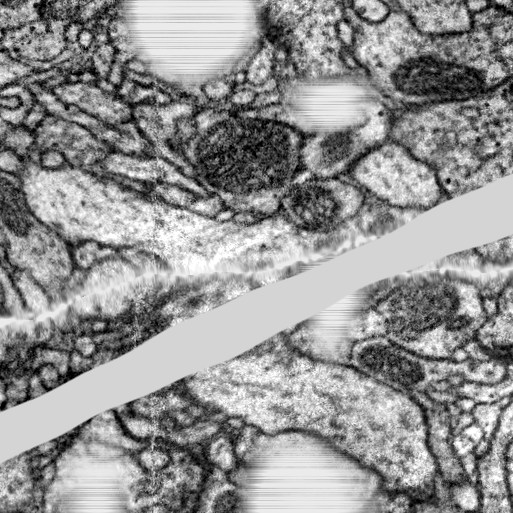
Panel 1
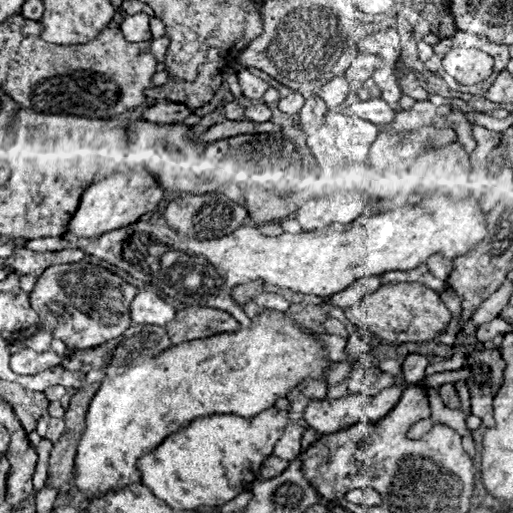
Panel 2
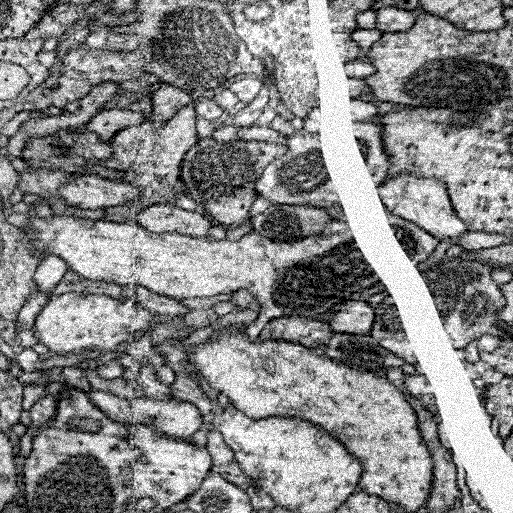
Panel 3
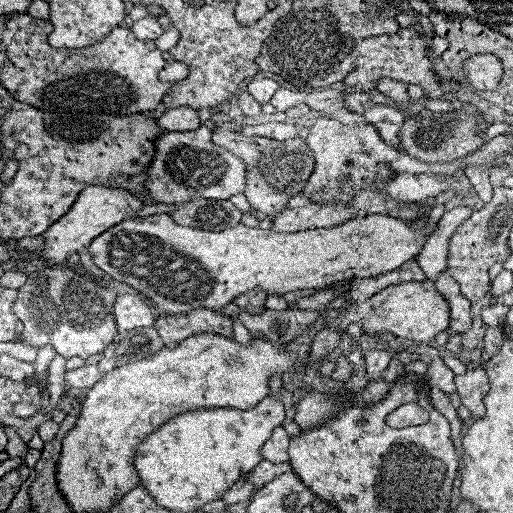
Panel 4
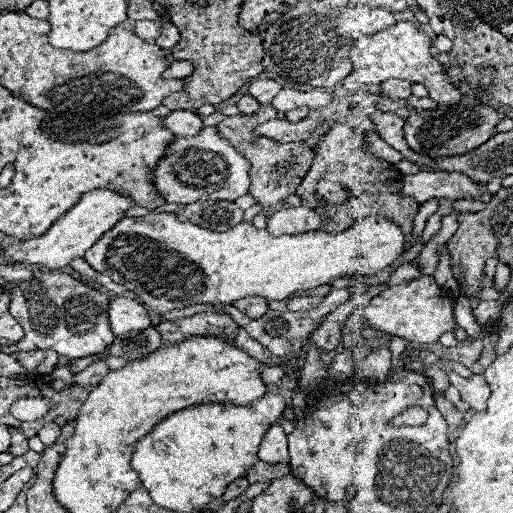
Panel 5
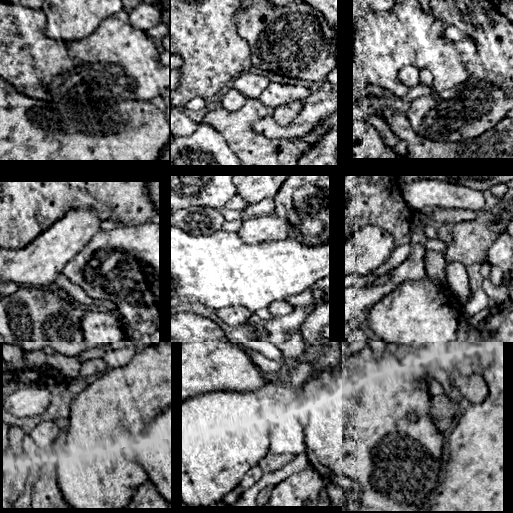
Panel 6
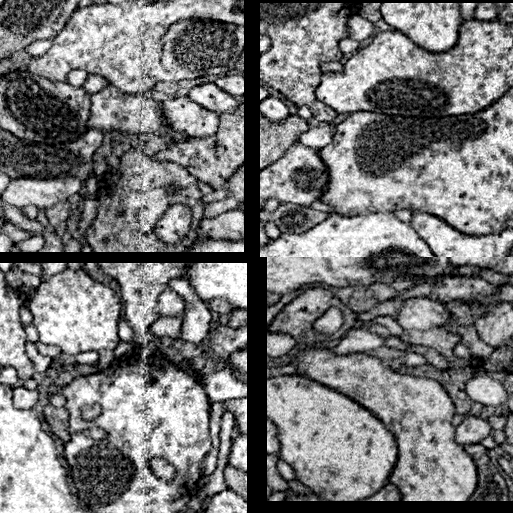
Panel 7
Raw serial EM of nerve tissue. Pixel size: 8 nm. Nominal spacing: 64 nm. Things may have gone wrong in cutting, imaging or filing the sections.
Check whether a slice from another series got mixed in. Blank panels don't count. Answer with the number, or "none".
none

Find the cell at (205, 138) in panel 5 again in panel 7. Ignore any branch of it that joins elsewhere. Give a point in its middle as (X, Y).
(299, 178)

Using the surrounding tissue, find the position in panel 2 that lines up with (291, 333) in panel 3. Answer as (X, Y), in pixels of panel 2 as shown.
(206, 326)

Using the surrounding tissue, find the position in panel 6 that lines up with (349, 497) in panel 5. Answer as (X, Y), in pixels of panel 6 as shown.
(345, 493)

